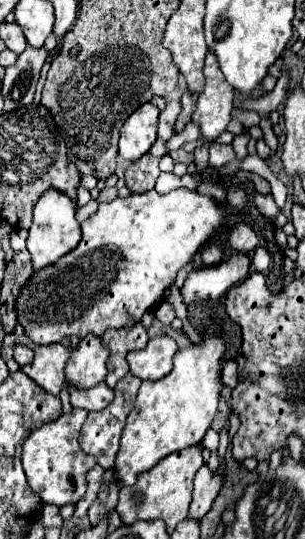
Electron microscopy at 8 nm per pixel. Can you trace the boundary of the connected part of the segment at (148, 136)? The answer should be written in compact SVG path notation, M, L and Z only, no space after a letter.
M146 103L138 107L120 129L120 151L118 155L126 161L136 161L148 153L152 143L156 141L158 127L158 107Z

